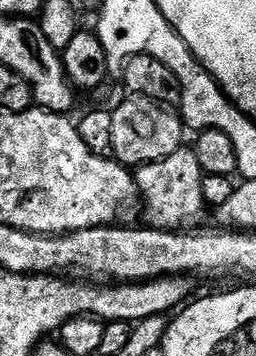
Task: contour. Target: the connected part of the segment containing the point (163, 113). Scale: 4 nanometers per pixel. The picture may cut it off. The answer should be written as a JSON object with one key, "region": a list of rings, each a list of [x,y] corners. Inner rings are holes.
{"region":[[[126,96],[118,109],[112,110],[111,128],[112,156],[126,167],[150,165],[167,159],[176,149],[182,148],[181,129],[183,122],[176,112],[157,104],[150,97]]]}

